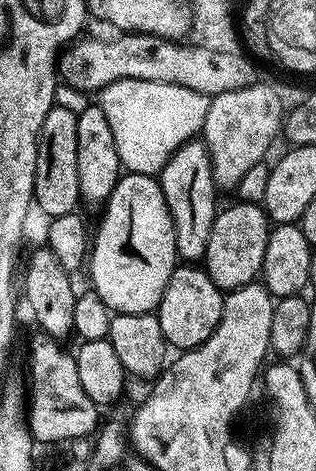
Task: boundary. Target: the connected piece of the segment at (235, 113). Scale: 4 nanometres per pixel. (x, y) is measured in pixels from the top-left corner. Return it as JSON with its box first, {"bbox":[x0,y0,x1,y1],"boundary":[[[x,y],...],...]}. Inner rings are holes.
{"bbox":[201,81,285,189],"boundary":[[[262,81],[251,83],[245,88],[223,92],[208,102],[201,139],[206,143],[207,152],[211,158],[216,188],[234,189],[250,167],[264,162],[268,158],[267,150],[270,149],[271,142],[275,138],[280,138],[284,118],[285,106],[283,107],[282,97],[269,84],[262,83]]]}

